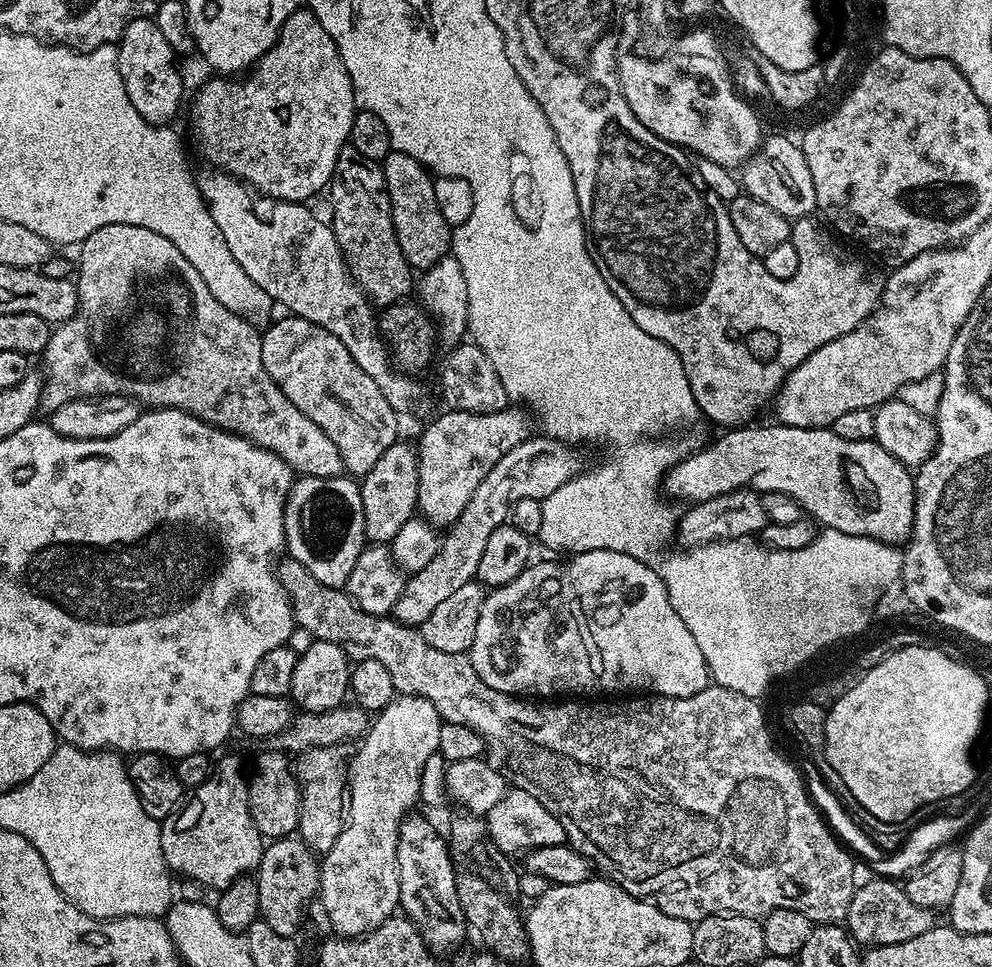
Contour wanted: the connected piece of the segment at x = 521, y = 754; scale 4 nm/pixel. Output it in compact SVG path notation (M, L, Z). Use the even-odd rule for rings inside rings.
M291 558L281 559L278 564L278 575L280 584L284 587L284 592L292 604L295 623L299 627L301 624L305 628L303 631L312 640L334 642L338 646L342 646L342 650L348 655L348 659L353 662L357 660L382 662L382 666L386 666L386 670L390 670L390 678L394 682L397 693L426 698L430 702L434 702L441 721L449 724L461 724L477 732L485 742L487 761L507 773L511 783L517 789L534 794L534 798L538 798L538 802L542 802L542 806L546 806L546 810L550 810L550 814L554 814L554 818L558 818L558 822L562 822L567 843L571 847L577 848L588 859L589 865L595 871L596 868L600 871L597 873L603 879L612 881L612 883L622 890L626 890L632 896L654 898L654 903L658 910L670 914L670 918L682 918L689 922L721 914L765 918L776 910L800 911L808 916L813 925L840 924L847 921L852 893L858 887L858 879L856 880L857 861L854 859L853 853L841 843L836 833L828 827L824 817L820 815L816 805L812 803L801 769L799 767L795 768L772 745L772 736L768 733L768 724L764 721L764 712L760 709L761 701L759 699L746 694L738 694L734 690L724 688L721 684L715 682L709 683L706 690L702 690L690 698L640 694L635 698L620 698L617 704L612 701L612 698L596 698L593 699L596 700L593 704L580 704L584 702L576 698L568 698L563 702L537 702L532 698L508 696L504 692L490 690L490 686L486 686L486 682L482 682L482 678L478 678L478 670L474 670L471 659L465 653L447 653L443 650L436 650L426 642L426 638L423 637L420 630L407 624L400 624L391 615L375 616L374 614L366 614L366 610L362 610L352 603L352 598L347 591L322 586L322 582L318 582L318 578L314 578L314 574L310 574L310 570L306 570L306 566L302 566L302 562ZM646 752L662 752L662 776L658 772L660 770L660 764L658 764L660 760L654 760L656 762L656 766L652 766L654 772L650 772L650 776L640 778L638 782L632 782L632 776L628 776L628 772L632 772L632 768L628 768L628 766L632 766L632 764L636 766L636 760L644 762L644 758L648 756ZM614 776L630 778L630 786L636 788L636 796L630 798L630 794L634 794L634 792L630 792L630 786L612 786ZM644 798L652 798L650 806L654 810L658 808L656 814L662 810L660 816L668 816L668 818L664 818L664 822L654 822L652 824L654 834L650 834L652 828L640 828L640 826L634 824L634 810L642 808Z

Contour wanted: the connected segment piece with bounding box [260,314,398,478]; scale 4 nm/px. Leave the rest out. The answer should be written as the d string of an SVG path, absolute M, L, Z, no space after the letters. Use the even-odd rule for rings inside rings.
M291 314L284 318L269 323L260 338L266 374L338 446L345 469L353 477L364 477L398 440L398 412L386 402L374 379L354 362L346 347L329 330Z

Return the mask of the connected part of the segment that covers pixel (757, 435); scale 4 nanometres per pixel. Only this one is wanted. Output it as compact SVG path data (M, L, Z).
M779 422L753 426L732 426L725 436L720 436L709 448L685 455L662 481L662 488L669 497L677 496L687 502L710 500L715 496L730 494L739 488L750 488L761 494L777 492L786 494L800 503L801 509L817 525L833 528L851 536L869 536L883 544L903 545L912 534L914 506L916 505L916 482L913 473L894 458L875 439L847 441L832 432L831 428L799 428Z

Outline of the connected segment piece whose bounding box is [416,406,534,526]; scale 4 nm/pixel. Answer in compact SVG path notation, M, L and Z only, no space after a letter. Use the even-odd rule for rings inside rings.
M509 406L494 414L470 414L469 412L453 412L444 410L444 413L425 430L418 441L417 466L418 488L417 509L419 515L433 526L451 526L466 510L466 502L470 502L474 490L482 483L482 478L494 470L494 462L506 454L506 450L514 450L518 442L528 439L534 432L534 420L523 407Z

